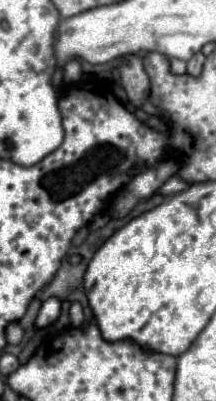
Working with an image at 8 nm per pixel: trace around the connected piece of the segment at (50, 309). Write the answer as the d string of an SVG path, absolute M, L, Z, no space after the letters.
M51 297L51 299L47 299L47 301L41 305L41 311L39 311L39 315L37 315L35 325L37 325L37 327L47 327L47 325L55 323L57 317L59 317L59 313L61 313L61 301L59 301L57 297Z

